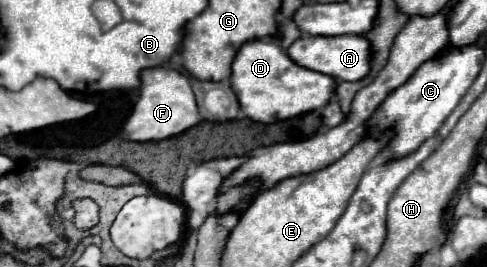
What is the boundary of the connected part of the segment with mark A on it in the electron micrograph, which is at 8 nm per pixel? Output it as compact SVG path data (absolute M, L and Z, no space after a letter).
M338 35L338 37L302 37L294 41L288 49L288 55L298 65L330 75L338 81L360 81L370 73L372 67L372 45L364 35Z

